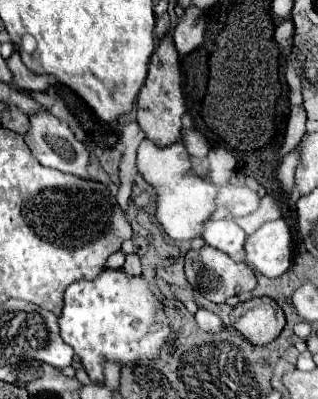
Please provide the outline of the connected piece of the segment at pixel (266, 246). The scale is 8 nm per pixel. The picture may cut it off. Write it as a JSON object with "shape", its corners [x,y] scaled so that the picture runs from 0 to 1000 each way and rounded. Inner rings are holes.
{"shape":[[[890,549],[840,554],[770,604],[777,659],[833,694],[877,694],[915,669],[921,604]]]}

